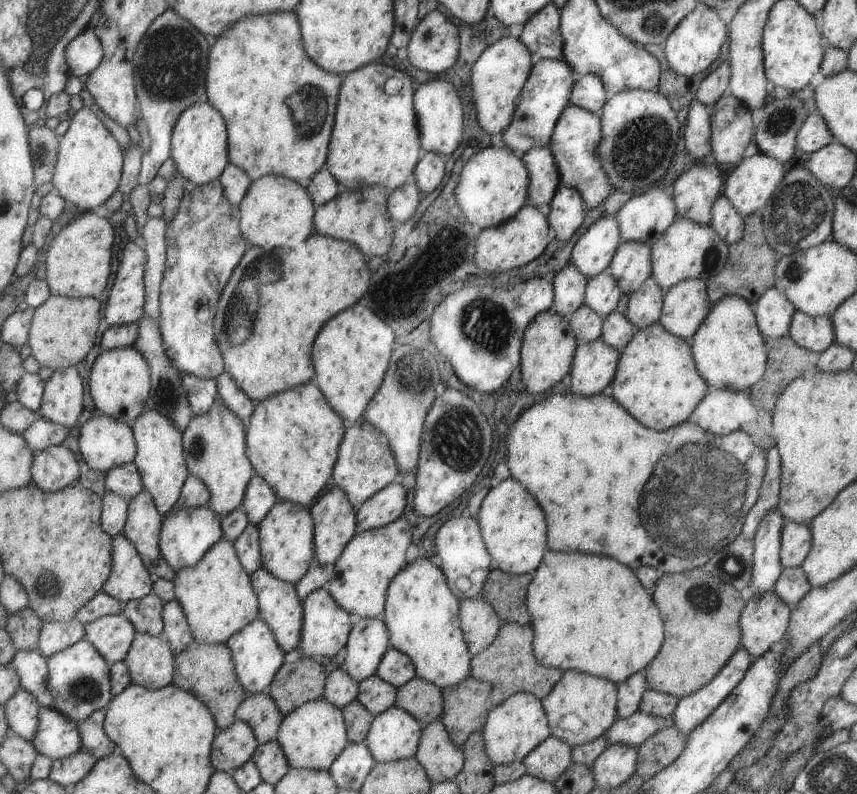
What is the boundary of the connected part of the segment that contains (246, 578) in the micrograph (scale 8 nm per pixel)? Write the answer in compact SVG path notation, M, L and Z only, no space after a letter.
M223 536L193 566L176 570L172 583L174 599L182 608L196 641L225 643L236 630L258 617L258 596L255 596L250 575L241 566L233 543Z

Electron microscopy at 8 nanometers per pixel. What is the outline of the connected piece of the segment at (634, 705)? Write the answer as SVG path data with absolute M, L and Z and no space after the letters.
M637 671L616 684L616 716L625 718L639 708L643 692L647 688L643 671Z

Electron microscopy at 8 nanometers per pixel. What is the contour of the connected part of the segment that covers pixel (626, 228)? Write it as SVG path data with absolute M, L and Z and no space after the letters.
M661 185L657 188L653 187L643 194L631 196L625 199L625 204L619 206L614 212L618 222L621 241L641 241L651 244L659 238L660 234L674 221L676 208L673 202L673 197Z

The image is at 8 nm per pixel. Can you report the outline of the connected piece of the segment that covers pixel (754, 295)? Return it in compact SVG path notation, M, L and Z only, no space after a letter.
M755 213L745 215L742 219L743 236L728 246L728 259L723 270L706 281L707 298L711 305L727 295L740 296L753 305L764 290L774 286L774 268L778 257L764 239L762 220Z

